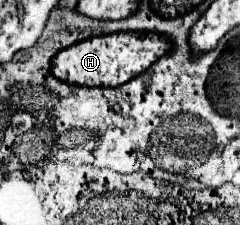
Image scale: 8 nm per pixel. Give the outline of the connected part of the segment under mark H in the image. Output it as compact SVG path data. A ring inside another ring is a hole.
M116 32L110 36L88 38L74 44L72 48L66 48L52 60L52 76L76 86L118 88L140 76L152 62L156 62L156 58L164 56L168 50L170 46L164 42L164 38L146 32Z

